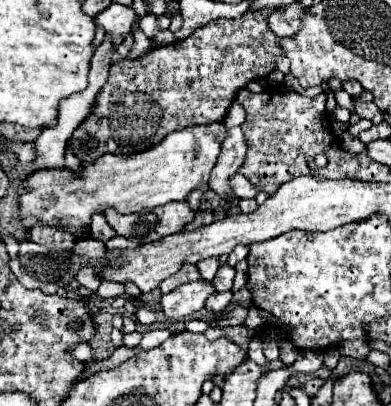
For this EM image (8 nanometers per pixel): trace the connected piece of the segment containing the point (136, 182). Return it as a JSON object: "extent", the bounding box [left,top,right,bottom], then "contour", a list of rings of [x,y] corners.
{"extent":[19,124,225,236],"contour":[[[207,124],[207,126],[193,126],[187,130],[171,132],[163,142],[155,144],[151,150],[131,154],[131,158],[119,158],[115,154],[105,154],[99,162],[93,162],[91,166],[83,166],[83,176],[75,178],[71,170],[39,170],[27,176],[27,192],[21,196],[19,206],[21,212],[19,216],[23,218],[23,226],[29,230],[31,224],[43,222],[43,224],[57,224],[73,234],[87,236],[89,234],[89,224],[91,224],[91,214],[93,212],[103,212],[105,208],[113,206],[119,212],[143,212],[147,208],[157,208],[173,200],[185,200],[189,192],[205,184],[209,180],[209,174],[217,162],[219,150],[221,150],[221,140],[225,138],[225,126],[223,124]]]}

